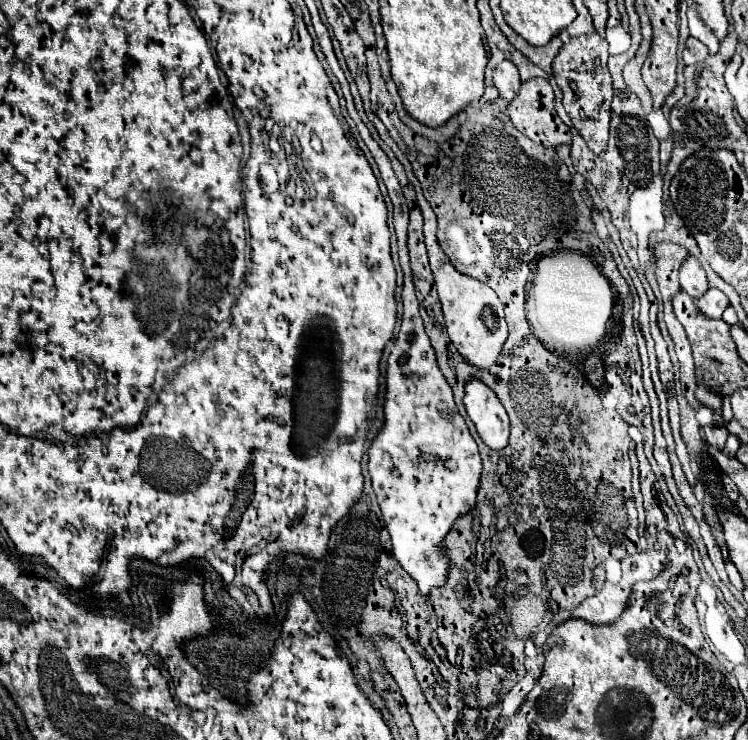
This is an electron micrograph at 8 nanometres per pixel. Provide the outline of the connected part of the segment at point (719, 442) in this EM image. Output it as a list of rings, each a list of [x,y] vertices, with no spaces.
[[[709,425],[705,427],[705,439],[711,447],[717,447],[717,449],[723,449],[725,441],[727,441],[727,429],[725,425]]]

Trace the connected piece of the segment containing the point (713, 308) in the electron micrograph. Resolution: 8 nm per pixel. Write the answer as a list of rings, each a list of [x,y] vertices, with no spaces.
[[[709,289],[699,301],[697,301],[699,309],[703,315],[711,317],[711,319],[721,319],[723,311],[729,307],[729,299],[725,293],[721,293],[719,289]]]

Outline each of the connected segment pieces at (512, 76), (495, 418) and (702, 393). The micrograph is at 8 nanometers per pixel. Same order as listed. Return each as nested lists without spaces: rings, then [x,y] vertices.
[[[501,61],[493,69],[493,83],[495,83],[499,95],[505,101],[511,101],[519,93],[519,87],[521,87],[519,71],[515,69],[515,65],[511,65],[511,61]]]
[[[473,379],[465,385],[465,409],[481,441],[491,449],[505,449],[509,443],[509,417],[485,383]]]
[[[703,385],[699,386],[695,392],[695,396],[701,404],[708,406],[718,413],[722,413],[721,397],[718,395]]]

